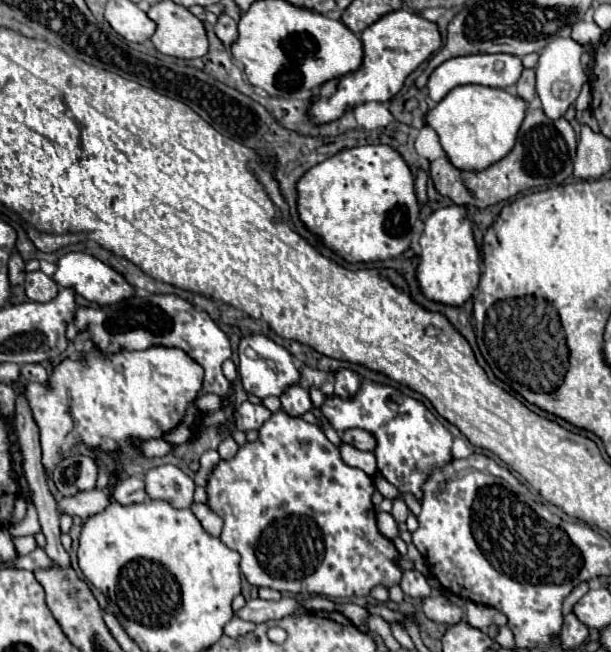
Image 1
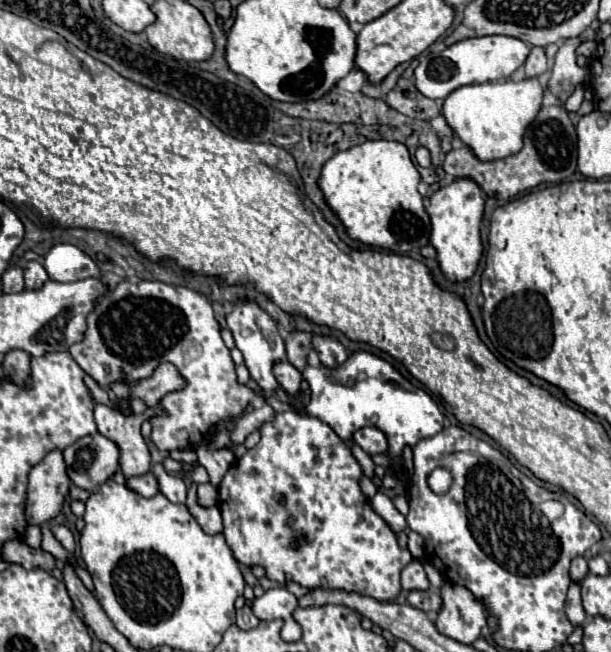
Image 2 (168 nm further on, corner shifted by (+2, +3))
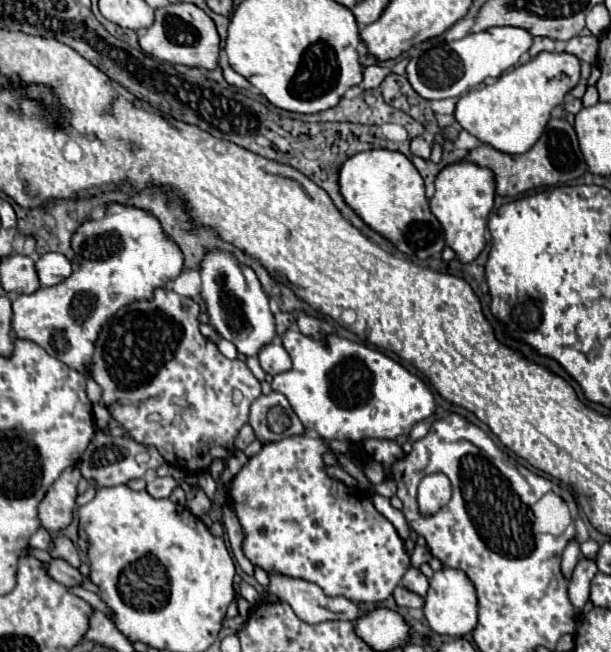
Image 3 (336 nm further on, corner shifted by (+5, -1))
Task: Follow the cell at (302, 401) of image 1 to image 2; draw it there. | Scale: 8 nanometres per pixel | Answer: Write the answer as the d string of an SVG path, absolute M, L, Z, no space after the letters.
M282 359L282 361L278 361L278 365L274 365L274 377L288 395L298 393L302 373L288 359Z

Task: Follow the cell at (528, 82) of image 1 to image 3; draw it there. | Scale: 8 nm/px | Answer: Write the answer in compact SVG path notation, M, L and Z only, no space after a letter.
M535 37L535 39L533 39L533 47L529 49L529 55L531 55L531 57L537 57L541 51L553 53L555 49L557 49L555 41L547 41L547 37Z

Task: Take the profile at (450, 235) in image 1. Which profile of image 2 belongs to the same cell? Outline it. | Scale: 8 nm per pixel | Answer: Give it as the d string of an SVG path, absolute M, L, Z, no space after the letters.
M468 177L454 179L450 185L440 187L428 203L428 215L432 221L430 243L438 251L438 263L444 275L450 281L464 281L470 279L478 267L482 257L482 239L480 239L480 223L484 215L484 195L476 181Z

